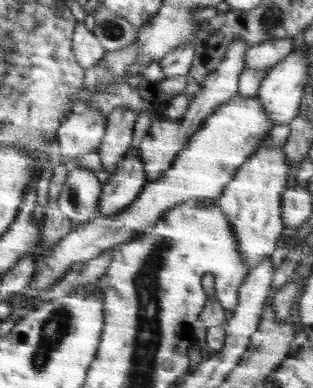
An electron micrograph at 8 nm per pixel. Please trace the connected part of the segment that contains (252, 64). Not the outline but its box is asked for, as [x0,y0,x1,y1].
[245,38,294,73]

